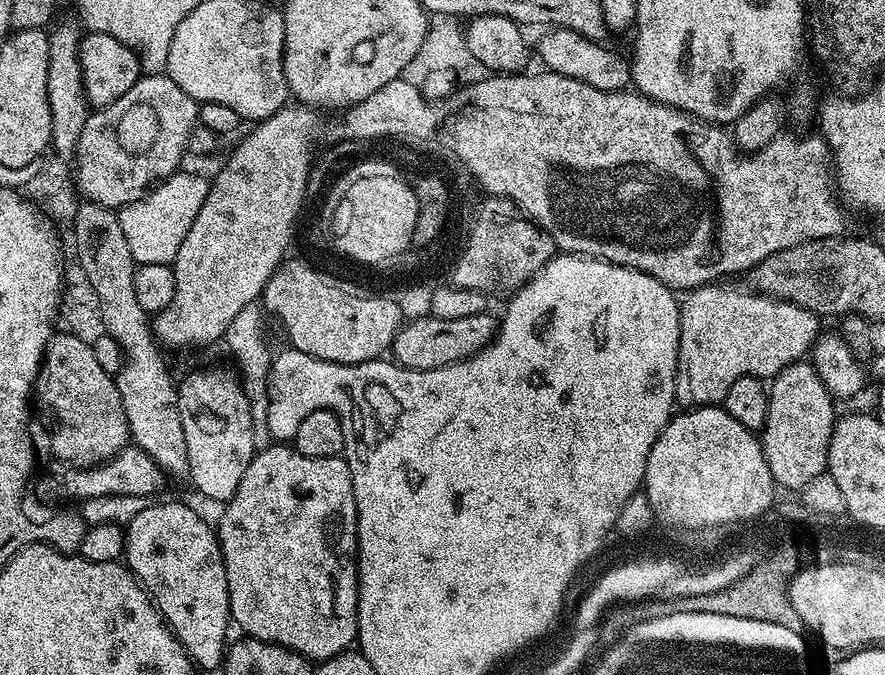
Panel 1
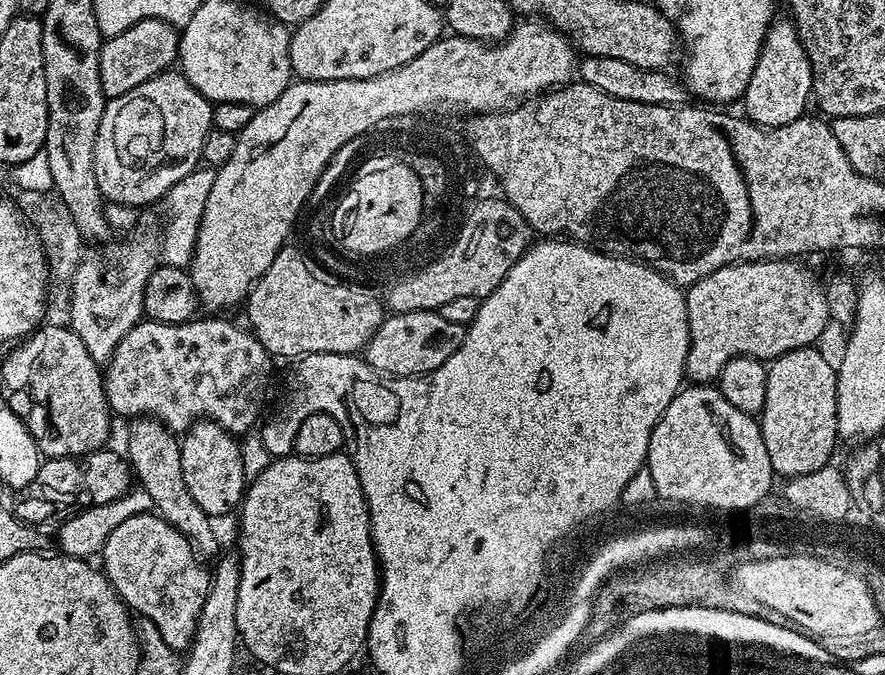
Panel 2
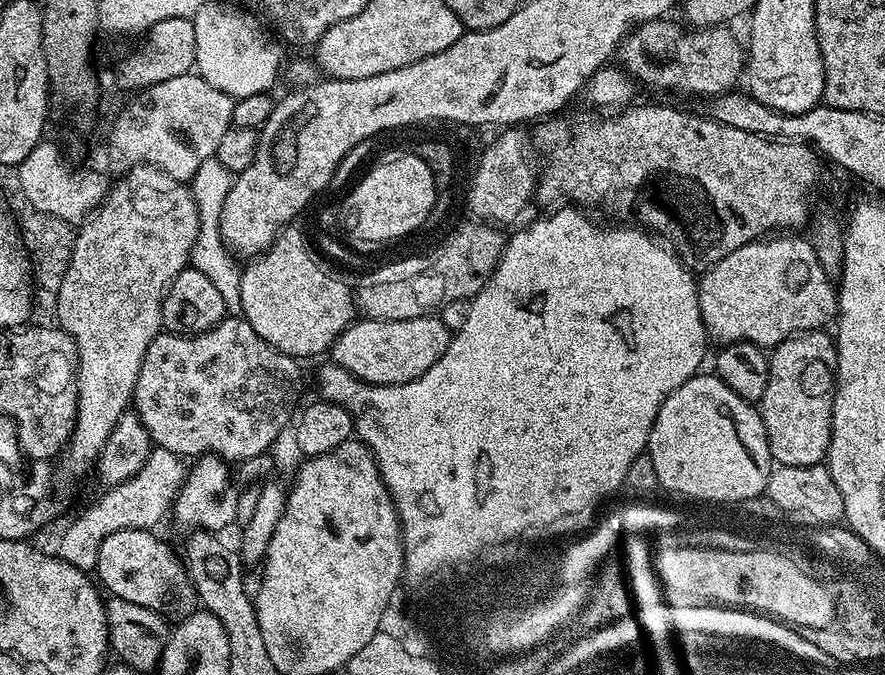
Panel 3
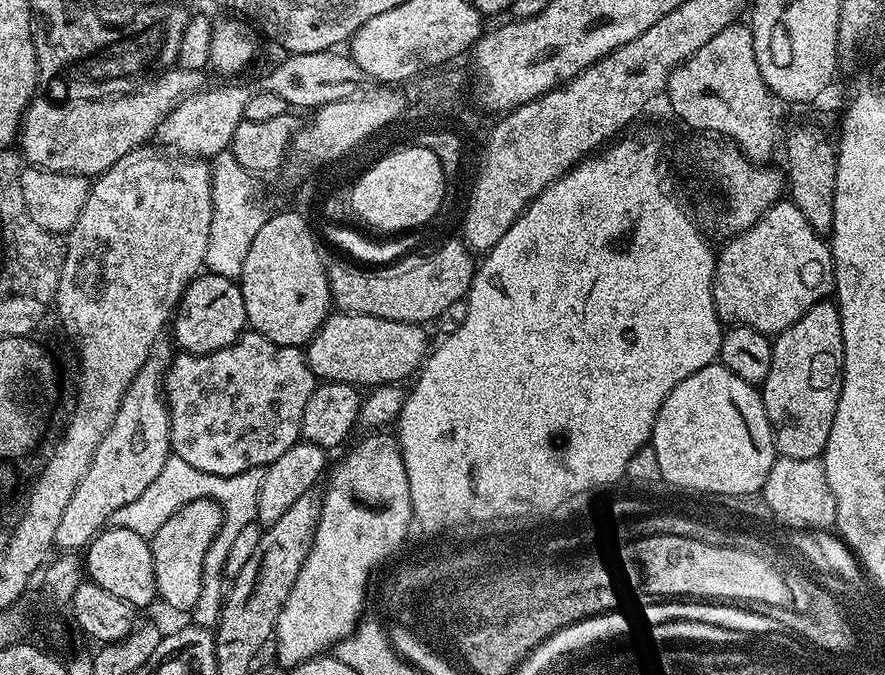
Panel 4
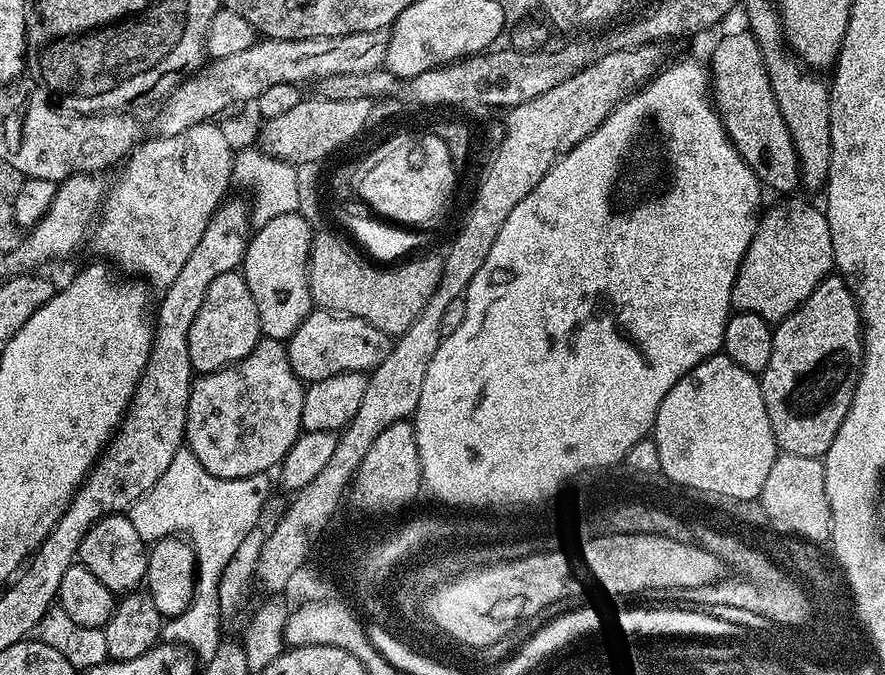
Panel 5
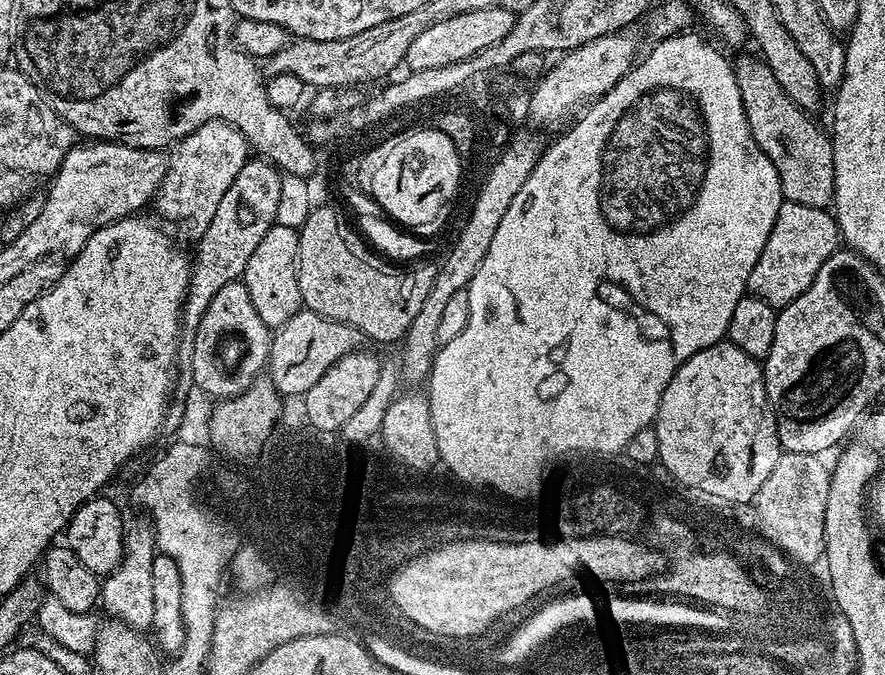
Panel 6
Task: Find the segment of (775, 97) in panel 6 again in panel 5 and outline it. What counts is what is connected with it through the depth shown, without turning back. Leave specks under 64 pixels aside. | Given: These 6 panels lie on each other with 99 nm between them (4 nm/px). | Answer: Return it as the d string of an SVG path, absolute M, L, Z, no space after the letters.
M747 30L732 32L717 42L716 49L712 52L712 64L710 63L710 96L716 111L720 114L721 122L724 123L724 129L732 140L732 145L752 167L761 185L765 189L773 188L776 192L784 192L780 194L795 193L792 191L801 187L800 159L790 136L790 130L786 126L786 118L782 118L782 110L774 98L774 90L766 74L762 50L751 32Z

